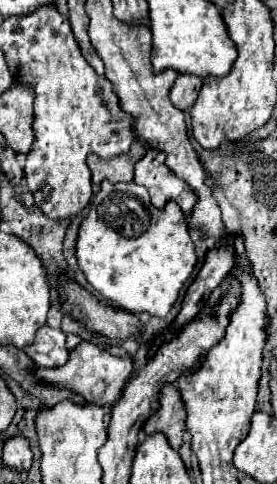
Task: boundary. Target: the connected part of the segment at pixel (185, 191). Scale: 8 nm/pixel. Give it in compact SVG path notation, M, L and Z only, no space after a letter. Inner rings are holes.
M149 148L147 154L135 164L135 182L145 186L151 194L151 202L163 208L167 202L177 202L179 208L189 216L197 198L191 186L177 178L165 164L161 150Z

